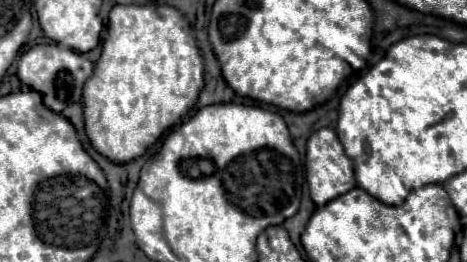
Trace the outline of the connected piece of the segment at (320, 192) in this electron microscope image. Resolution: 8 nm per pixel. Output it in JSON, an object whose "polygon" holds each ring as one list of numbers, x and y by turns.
{"polygon":[[320,128,308,138,306,144,306,178,310,186,310,196,316,206,324,206,326,202,334,200,336,196,346,194,356,186,354,178,354,164,346,156,344,148,340,148,340,140,332,128]]}

